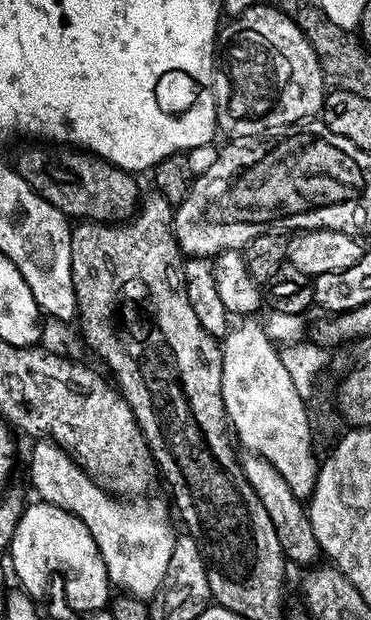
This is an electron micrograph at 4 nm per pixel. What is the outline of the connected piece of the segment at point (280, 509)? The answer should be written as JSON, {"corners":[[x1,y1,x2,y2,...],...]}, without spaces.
{"corners":[[246,451,241,454,240,464,252,491,256,491,260,503,264,503,264,511,268,511,268,519,272,519,272,527,276,527,276,539,280,539,280,547,287,562,294,564,295,561,298,565,306,565,305,567,313,566,319,560,317,557,320,557,320,550,316,535,312,532,307,506,292,491,292,487,284,483,284,477,276,471,276,467,272,467,272,463,268,463,268,459,258,453]]}

